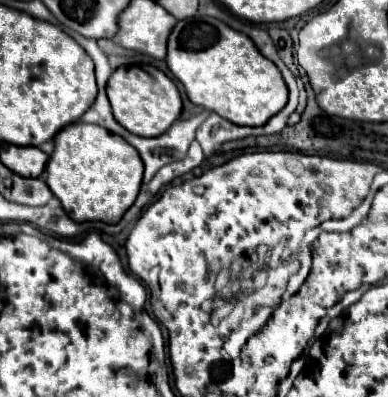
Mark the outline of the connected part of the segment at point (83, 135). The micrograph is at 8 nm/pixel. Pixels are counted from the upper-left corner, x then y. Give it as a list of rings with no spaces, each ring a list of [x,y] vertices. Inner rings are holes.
[[[72,123],[54,137],[54,153],[46,165],[46,183],[74,221],[118,223],[136,201],[144,165],[138,153],[122,137],[100,125]]]

